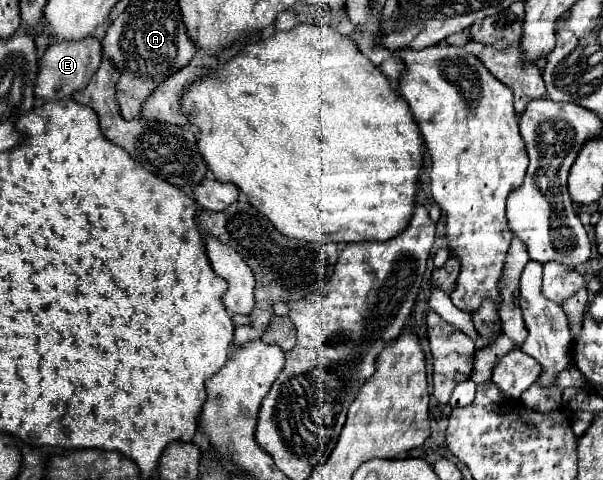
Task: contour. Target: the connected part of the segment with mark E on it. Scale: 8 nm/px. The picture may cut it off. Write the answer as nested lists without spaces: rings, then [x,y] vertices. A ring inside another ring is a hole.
[[[84,38],[84,42],[54,42],[46,50],[36,80],[36,96],[44,100],[70,98],[72,92],[82,90],[96,74],[102,60],[102,44],[98,38]]]

